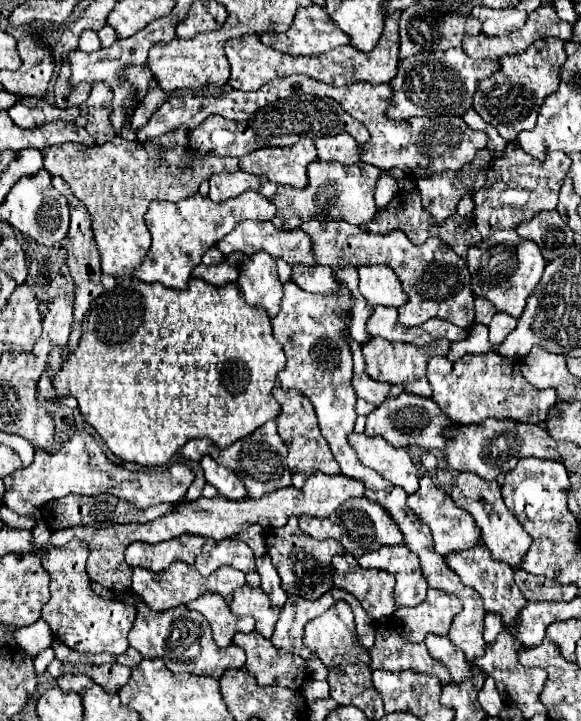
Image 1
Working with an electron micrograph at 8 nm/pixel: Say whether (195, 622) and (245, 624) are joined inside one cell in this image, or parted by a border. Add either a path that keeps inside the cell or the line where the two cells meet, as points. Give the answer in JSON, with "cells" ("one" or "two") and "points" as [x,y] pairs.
{"cells":"two","points":[[187,605],[190,610],[201,612],[206,617],[206,620],[210,623],[214,640],[220,648],[231,646],[233,643]]}

